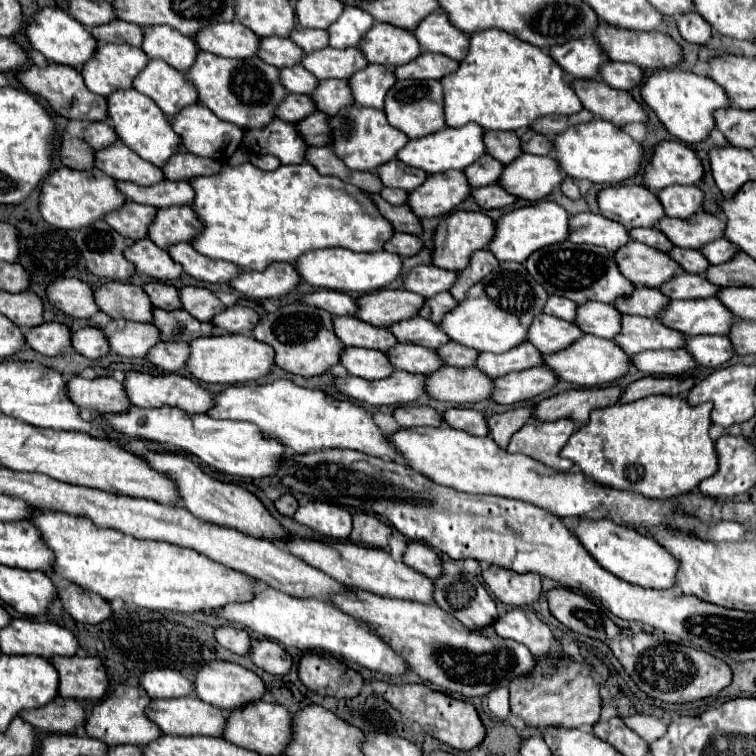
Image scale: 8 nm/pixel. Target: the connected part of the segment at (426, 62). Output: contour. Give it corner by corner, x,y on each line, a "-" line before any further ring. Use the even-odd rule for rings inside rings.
424,52
418,58
414,58
408,64
396,66
396,78
398,80
406,80
406,78
416,78
416,80
426,80
426,78
434,78
440,80
444,74
450,74
458,68
458,62
452,58
444,58
440,54
432,54
432,52

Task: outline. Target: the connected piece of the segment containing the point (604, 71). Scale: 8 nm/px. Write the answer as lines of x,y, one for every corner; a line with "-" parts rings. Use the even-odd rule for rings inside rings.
606,62
600,66
598,78
616,90
630,90
642,82
642,70
636,64

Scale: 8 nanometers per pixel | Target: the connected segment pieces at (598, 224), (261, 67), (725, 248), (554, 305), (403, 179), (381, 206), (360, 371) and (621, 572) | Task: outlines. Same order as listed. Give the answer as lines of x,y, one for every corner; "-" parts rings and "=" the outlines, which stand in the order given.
582,212
582,214
570,216
568,240
576,242
576,244
604,246
606,250
614,252
620,246
624,246
626,242
630,242
630,236
622,224
610,222
602,214
=
198,52
196,62
184,72
184,76
194,84
196,92
198,92
198,102
204,104
206,108
210,108
220,120
232,122
236,126
240,126
242,130
252,130
252,128
262,128
268,122
274,120
274,108
286,98
286,88
280,84
278,80
278,68
268,66
266,62
262,62
260,58
244,58
244,60
230,60
230,58
222,58
210,52
=
720,238
702,246
700,252
704,254
704,258
708,258
710,264
722,264
722,262
728,262
736,254
736,248
726,238
=
552,294
552,296
548,296
548,302
544,304
544,314
550,314
550,316
572,322
574,316
576,316
576,304
568,298
=
392,158
390,162
378,166
376,174
384,182
384,186
402,188
402,190
408,190
408,192
418,188
428,176
424,170
416,170
416,168
404,166
404,162
400,162
398,158
=
370,194
370,196
372,196
374,206
378,208
378,212
382,214
382,218
386,218
396,232
408,232
408,234
420,234
422,232
420,220
410,208
386,204
386,202
382,202
380,194
=
344,348
340,354
340,364
352,374
366,380
388,378
394,372
392,364
380,350
364,350
364,348
=
578,518
578,524
570,528
572,534
578,538
578,542
586,548
586,552
610,574
616,578
642,586
642,588
656,588
656,590
666,590
674,586
676,572
678,572
678,562
650,536
644,536
628,526
620,526
612,522
610,518

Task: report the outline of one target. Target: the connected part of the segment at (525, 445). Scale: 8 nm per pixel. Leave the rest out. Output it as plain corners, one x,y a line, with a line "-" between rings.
530,418
530,422
524,424
524,428
512,436
508,452
526,454
556,470
570,470
574,462
564,460
560,456
560,450
574,434
574,430
576,424
572,420
560,418
554,422
542,422
538,418

